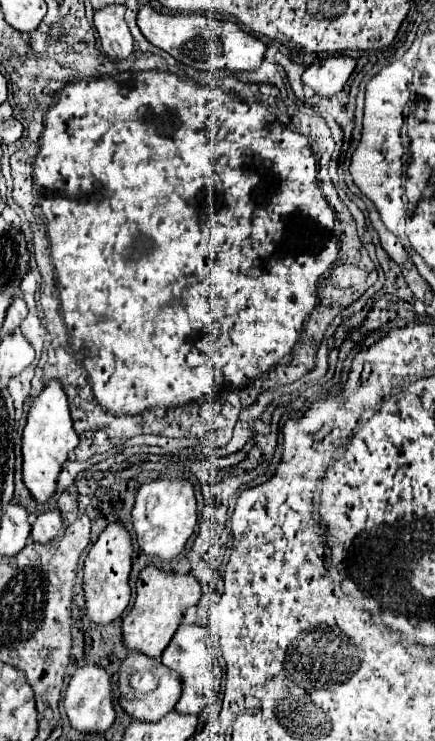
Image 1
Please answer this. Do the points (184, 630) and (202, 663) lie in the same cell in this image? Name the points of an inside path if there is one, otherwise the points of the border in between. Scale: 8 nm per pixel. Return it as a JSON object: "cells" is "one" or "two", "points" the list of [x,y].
{"cells":"one","points":[[192,647]]}

